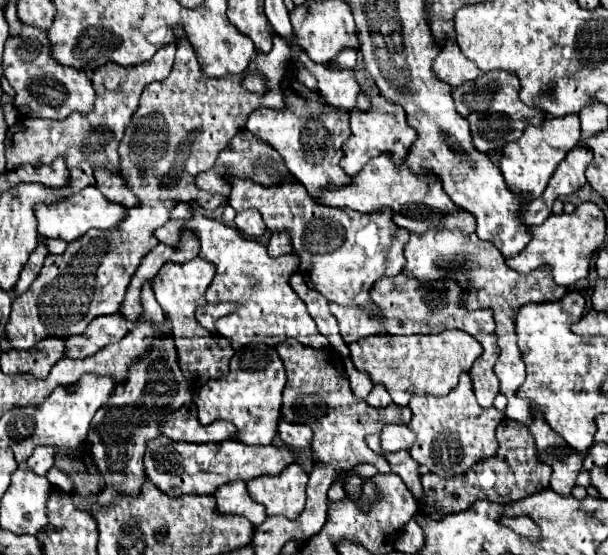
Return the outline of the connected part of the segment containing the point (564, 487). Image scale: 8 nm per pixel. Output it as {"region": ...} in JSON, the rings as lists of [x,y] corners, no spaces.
{"region":[[[552,452],[548,454],[540,454],[540,460],[548,462],[554,470],[552,478],[550,478],[550,488],[556,492],[556,494],[562,494],[562,496],[570,496],[572,494],[572,488],[574,488],[574,482],[576,482],[576,476],[578,476],[578,470],[582,468],[582,458],[554,458]]]}

